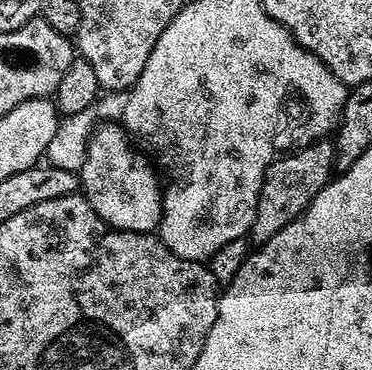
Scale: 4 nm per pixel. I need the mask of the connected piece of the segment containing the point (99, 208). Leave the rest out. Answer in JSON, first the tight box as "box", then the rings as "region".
{"box":[80,124,164,233],"region":[[[99,124],[90,133],[86,144],[86,158],[80,170],[80,189],[96,215],[100,215],[111,229],[154,233],[162,218],[164,189],[151,158],[145,152],[134,153],[129,140],[131,138],[121,124]]]}

